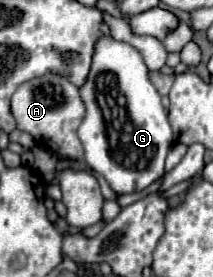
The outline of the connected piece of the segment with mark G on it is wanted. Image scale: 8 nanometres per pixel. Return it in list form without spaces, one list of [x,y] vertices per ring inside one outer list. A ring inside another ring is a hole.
[[[112,36],[98,38],[94,44],[92,68],[86,82],[80,86],[86,116],[78,128],[78,138],[84,146],[86,164],[102,174],[110,188],[118,194],[140,192],[164,174],[164,160],[172,146],[172,128],[168,124],[168,112],[160,102],[160,94],[150,82],[148,68],[136,48],[126,42],[116,42]]]

